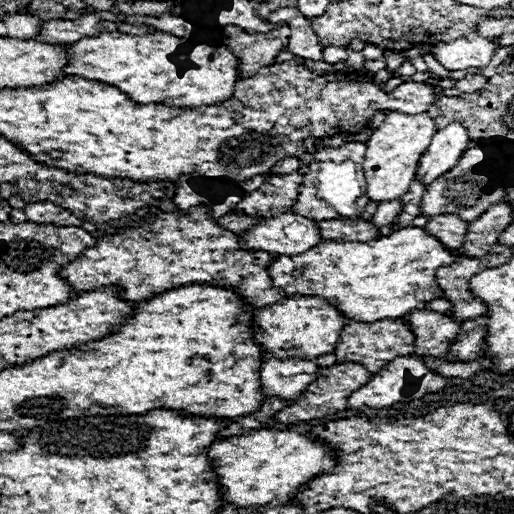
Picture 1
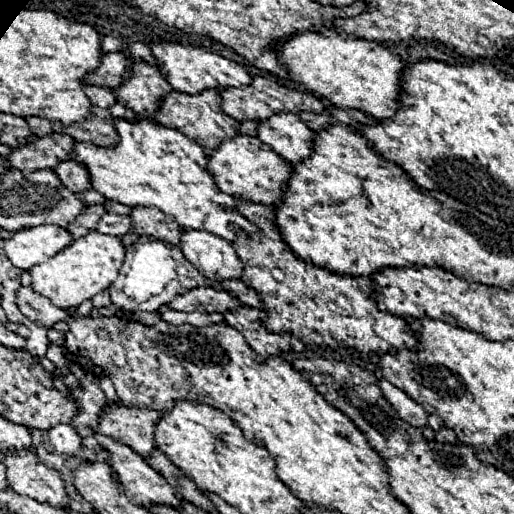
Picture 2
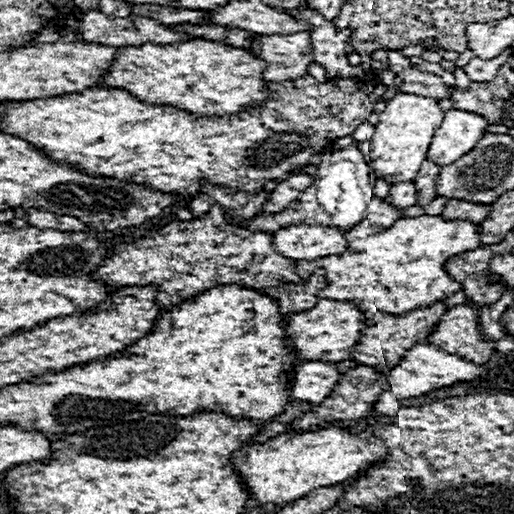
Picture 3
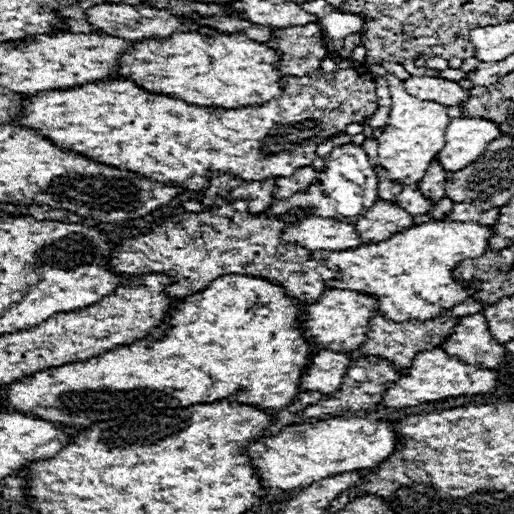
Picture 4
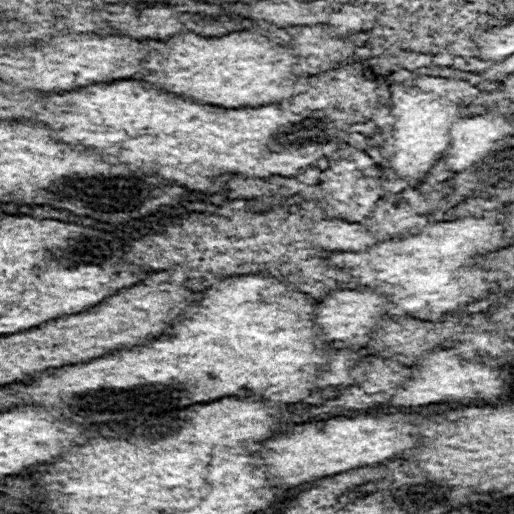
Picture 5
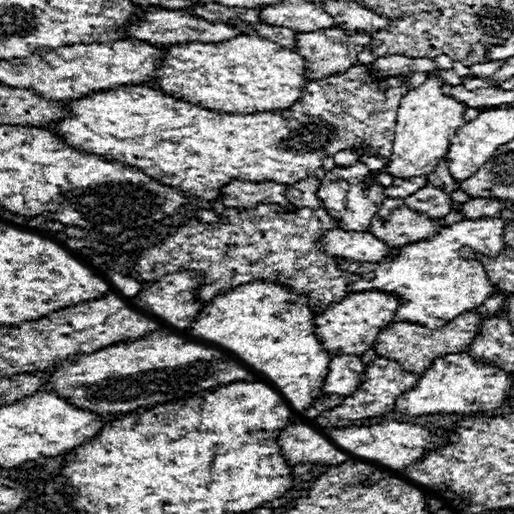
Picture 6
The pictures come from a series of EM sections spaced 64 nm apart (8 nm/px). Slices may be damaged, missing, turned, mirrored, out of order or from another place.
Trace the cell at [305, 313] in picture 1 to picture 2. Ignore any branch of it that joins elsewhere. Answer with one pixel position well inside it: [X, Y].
[246, 166]

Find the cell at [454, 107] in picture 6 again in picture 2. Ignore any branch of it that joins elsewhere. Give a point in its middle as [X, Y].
[89, 264]

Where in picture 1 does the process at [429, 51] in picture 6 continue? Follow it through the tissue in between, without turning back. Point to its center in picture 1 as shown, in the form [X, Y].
[393, 19]

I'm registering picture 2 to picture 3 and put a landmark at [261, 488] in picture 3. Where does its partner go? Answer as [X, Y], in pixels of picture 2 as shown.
[375, 68]

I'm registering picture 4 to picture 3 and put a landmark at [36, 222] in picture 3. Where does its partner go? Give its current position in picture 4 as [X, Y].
[36, 214]

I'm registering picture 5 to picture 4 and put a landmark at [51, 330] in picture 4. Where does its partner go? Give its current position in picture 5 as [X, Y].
[51, 330]

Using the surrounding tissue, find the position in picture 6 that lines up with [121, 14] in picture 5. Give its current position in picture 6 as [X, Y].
[118, 19]

